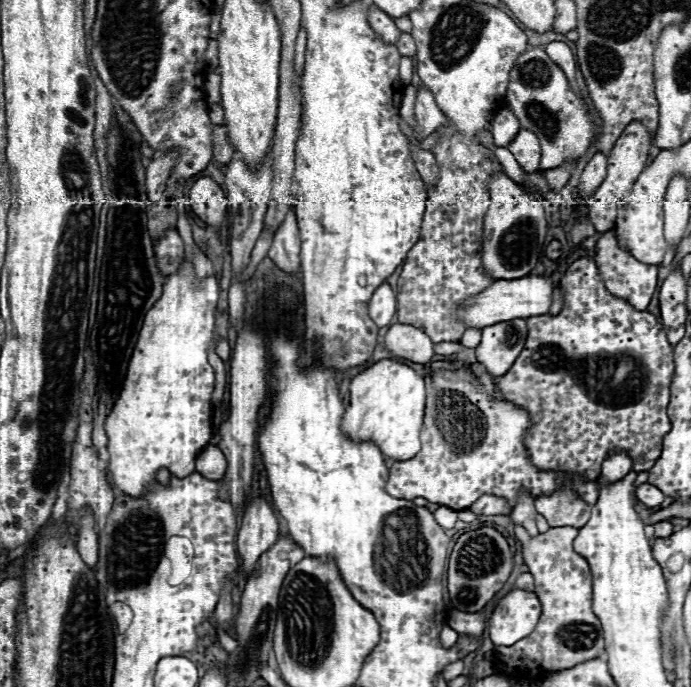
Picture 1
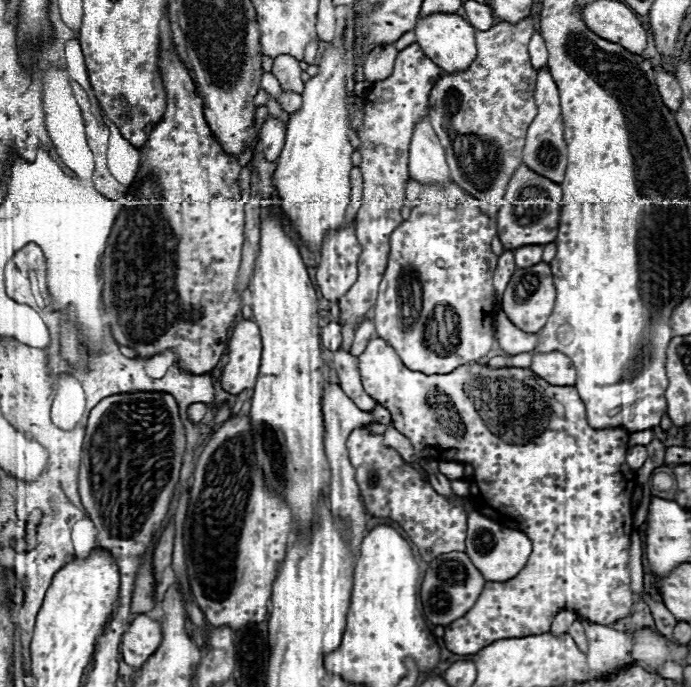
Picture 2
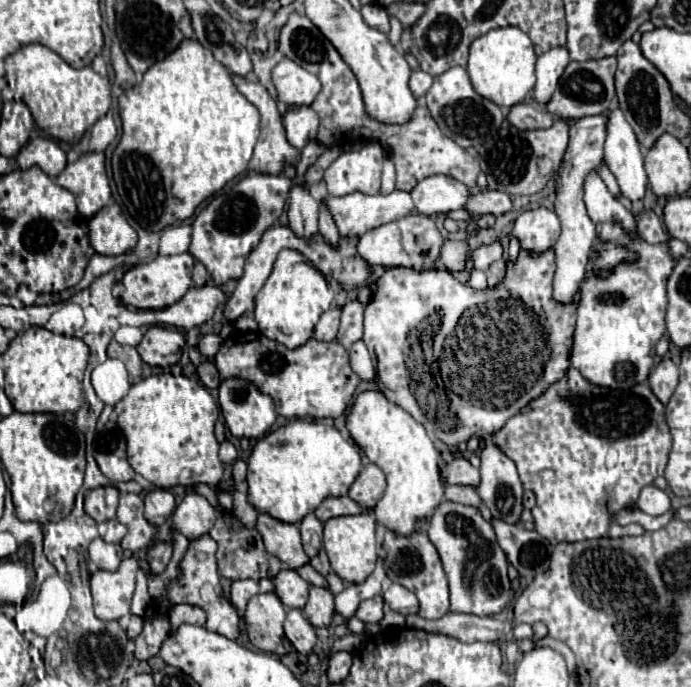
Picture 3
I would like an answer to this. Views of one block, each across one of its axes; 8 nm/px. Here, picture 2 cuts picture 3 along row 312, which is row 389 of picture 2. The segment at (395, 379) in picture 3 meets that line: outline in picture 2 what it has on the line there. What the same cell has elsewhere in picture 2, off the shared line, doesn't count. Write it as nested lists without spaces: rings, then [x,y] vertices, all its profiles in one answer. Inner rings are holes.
[[[372,338],[366,346],[366,350],[358,356],[360,360],[360,374],[362,374],[362,382],[364,382],[364,390],[384,408],[390,410],[392,414],[392,424],[394,428],[406,436],[416,454],[424,456],[424,448],[436,448],[442,454],[448,456],[450,450],[454,450],[454,458],[440,458],[440,460],[454,460],[454,462],[462,462],[462,464],[470,464],[474,468],[472,474],[472,486],[470,486],[470,504],[498,520],[508,524],[510,528],[522,530],[530,540],[532,540],[532,554],[528,558],[528,564],[520,570],[520,574],[516,574],[512,580],[508,582],[486,582],[478,602],[474,604],[474,608],[460,618],[458,622],[452,622],[450,626],[446,626],[446,634],[444,634],[444,644],[450,652],[454,654],[476,654],[478,650],[486,648],[488,644],[496,642],[496,640],[504,640],[504,638],[522,638],[522,636],[534,636],[534,634],[542,634],[546,630],[550,630],[550,622],[552,618],[560,612],[560,610],[574,610],[578,616],[592,620],[592,622],[602,622],[602,624],[612,624],[620,618],[626,618],[632,612],[632,592],[630,592],[630,572],[628,572],[628,548],[630,548],[630,534],[632,534],[632,492],[636,488],[636,472],[630,470],[626,466],[626,452],[628,452],[628,432],[624,428],[606,428],[606,430],[594,430],[588,426],[586,422],[586,410],[584,410],[584,402],[580,400],[575,386],[557,386],[548,384],[544,378],[536,376],[532,370],[526,368],[512,368],[512,366],[504,366],[504,368],[492,368],[488,364],[478,364],[478,362],[470,362],[460,366],[458,370],[450,372],[450,374],[422,374],[422,372],[414,372],[408,370],[402,360],[398,358],[398,354],[394,350],[390,350],[390,346],[386,346],[386,342],[382,342],[380,338]]]

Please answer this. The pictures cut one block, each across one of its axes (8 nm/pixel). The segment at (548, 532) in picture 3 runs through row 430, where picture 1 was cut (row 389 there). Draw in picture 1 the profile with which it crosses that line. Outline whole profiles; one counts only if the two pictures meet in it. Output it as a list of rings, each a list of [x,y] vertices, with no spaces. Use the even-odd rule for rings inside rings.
[[[582,256],[580,260],[572,262],[566,270],[566,274],[562,276],[560,280],[560,286],[564,288],[564,306],[560,310],[560,314],[552,316],[552,314],[542,314],[542,316],[534,316],[534,318],[528,318],[528,340],[526,340],[526,346],[524,350],[520,352],[520,356],[516,358],[514,366],[496,380],[496,388],[498,388],[498,394],[502,396],[502,400],[526,410],[532,418],[532,426],[530,430],[526,430],[526,440],[524,440],[524,446],[526,446],[526,452],[530,454],[530,462],[538,468],[538,470],[552,470],[552,472],[564,472],[566,474],[566,482],[570,480],[568,476],[580,476],[584,478],[586,482],[594,482],[598,476],[600,476],[600,470],[602,470],[602,462],[608,458],[610,452],[626,452],[636,470],[634,472],[646,472],[654,466],[654,462],[658,460],[660,456],[660,450],[662,450],[662,438],[670,432],[670,420],[668,420],[668,414],[666,414],[666,406],[670,402],[670,382],[672,382],[672,374],[674,374],[674,362],[672,362],[672,346],[666,338],[666,332],[664,332],[664,326],[658,322],[658,318],[648,312],[648,310],[634,310],[626,300],[610,294],[604,286],[604,280],[602,280],[602,274],[596,266],[596,260],[594,256]]]

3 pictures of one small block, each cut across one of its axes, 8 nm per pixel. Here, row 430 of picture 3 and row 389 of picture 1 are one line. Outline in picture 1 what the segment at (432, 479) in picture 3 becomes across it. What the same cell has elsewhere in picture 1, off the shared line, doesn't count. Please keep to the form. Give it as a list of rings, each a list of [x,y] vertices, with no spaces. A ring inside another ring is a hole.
[[[384,358],[362,370],[350,382],[350,390],[344,396],[346,412],[342,418],[342,430],[352,440],[374,440],[382,454],[392,460],[408,460],[420,450],[420,428],[426,408],[424,378],[410,366]]]

